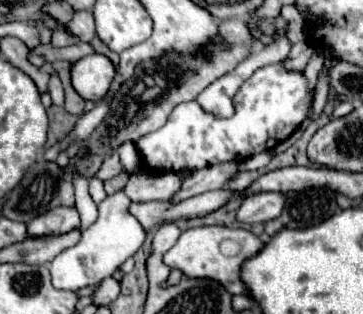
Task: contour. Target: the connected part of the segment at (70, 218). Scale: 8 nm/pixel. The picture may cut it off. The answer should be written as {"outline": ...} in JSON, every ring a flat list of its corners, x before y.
{"outline":[[59,206,59,210,49,210,39,218,33,218,27,224,29,236,45,236,45,234,63,234,79,226,79,212,77,208]]}

